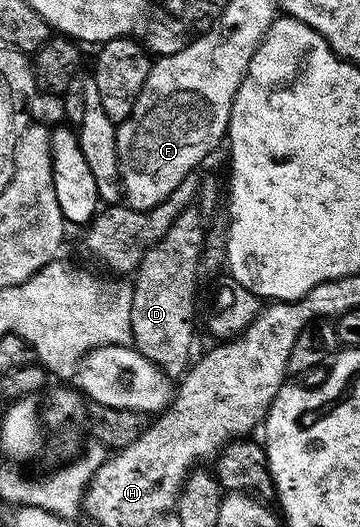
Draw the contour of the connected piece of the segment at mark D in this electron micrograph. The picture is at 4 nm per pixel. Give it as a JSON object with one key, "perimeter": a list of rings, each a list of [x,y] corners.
{"perimeter":[[[199,208],[182,211],[169,230],[142,255],[130,281],[133,287],[131,344],[169,379],[179,378],[189,368],[193,356],[192,332],[196,325],[192,320],[198,317],[198,307],[193,302],[205,232],[206,221],[200,216]]]}

